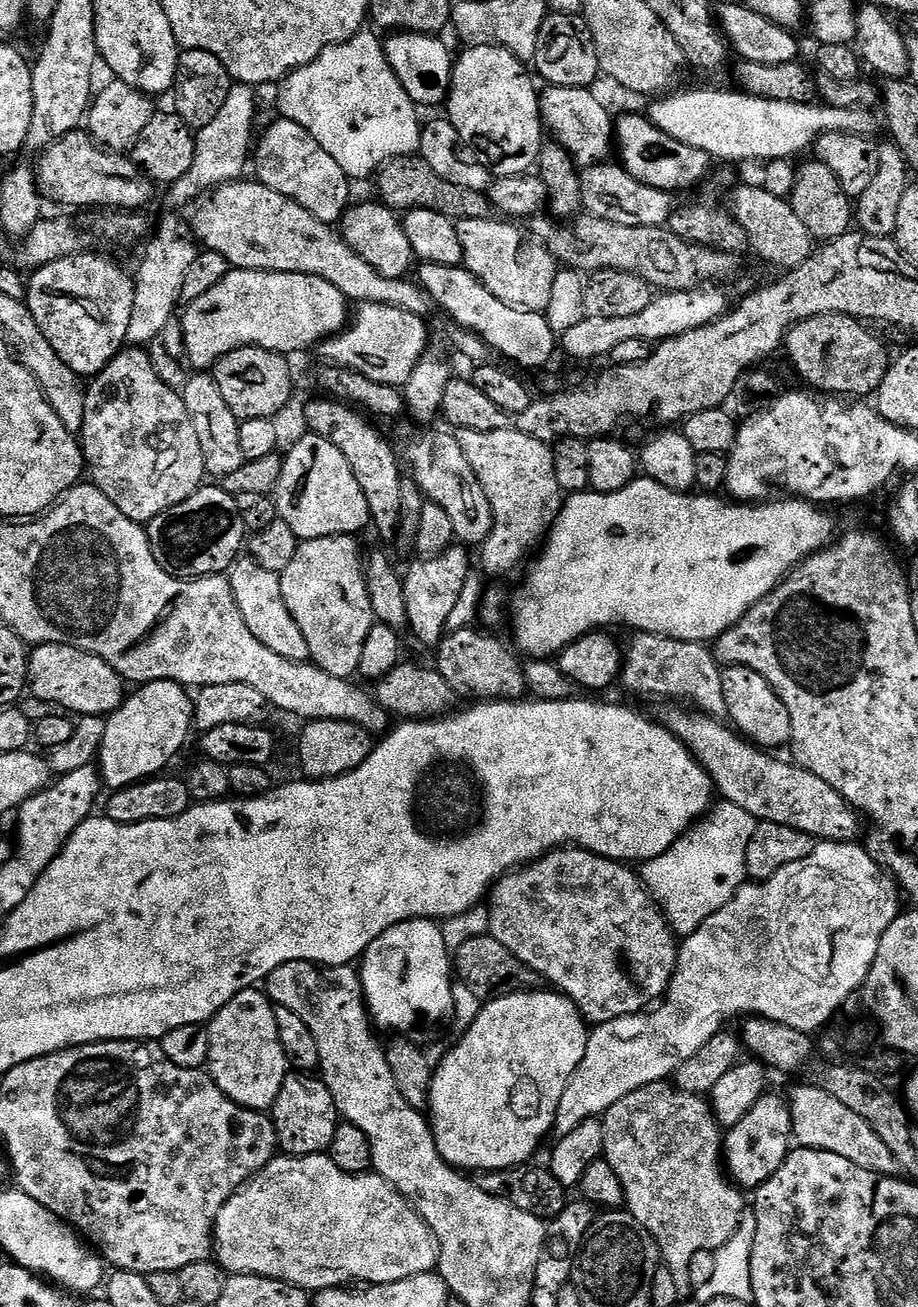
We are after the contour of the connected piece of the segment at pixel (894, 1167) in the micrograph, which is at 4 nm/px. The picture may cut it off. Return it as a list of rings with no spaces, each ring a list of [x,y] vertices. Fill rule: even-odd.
[[[815,1083],[800,1084],[792,1093],[787,1093],[788,1109],[792,1119],[791,1139],[799,1147],[822,1150],[830,1154],[839,1154],[840,1157],[854,1162],[854,1166],[862,1166],[862,1170],[870,1170],[874,1174],[894,1176],[901,1171],[900,1163],[890,1154],[886,1142],[870,1130],[870,1125],[858,1118],[854,1110],[842,1106],[834,1094]]]

